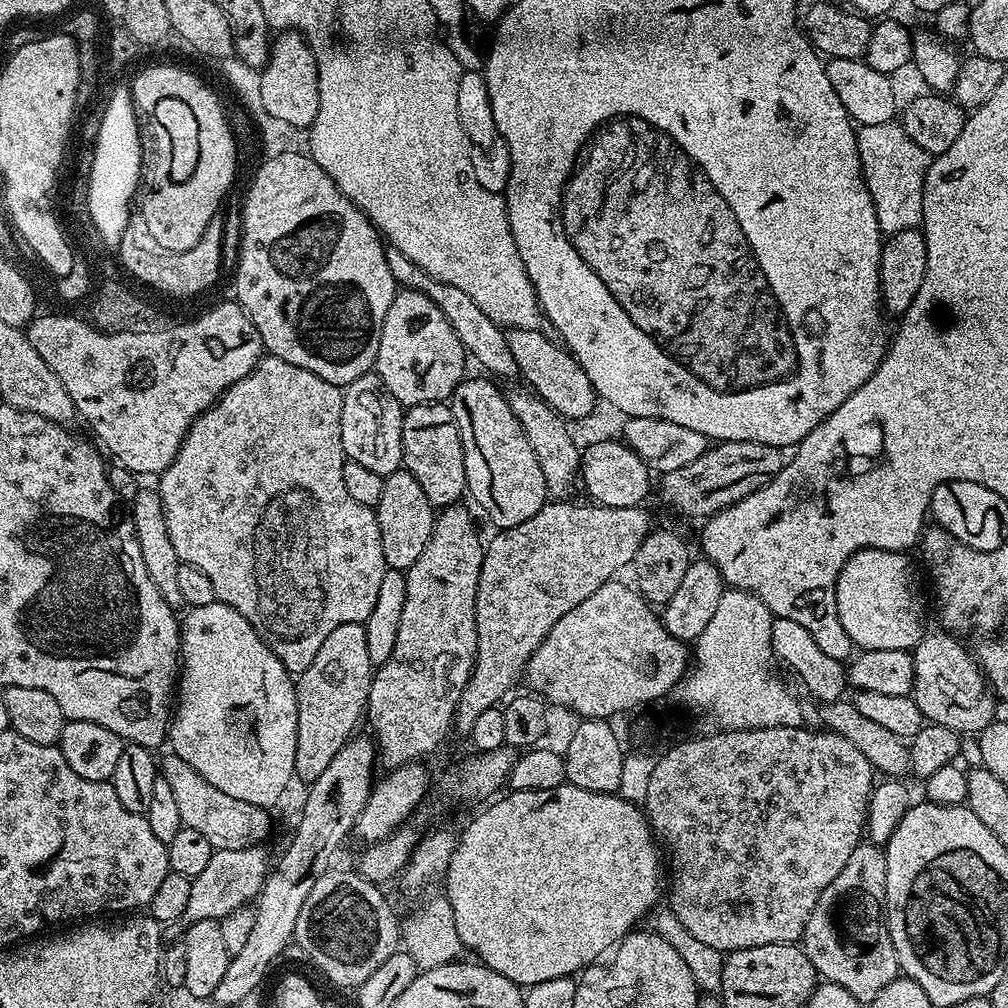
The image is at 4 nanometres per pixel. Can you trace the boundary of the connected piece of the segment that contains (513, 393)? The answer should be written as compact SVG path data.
M527 387L507 389L508 405L518 418L522 430L526 434L526 442L534 450L538 458L538 466L542 466L542 478L546 478L548 495L552 498L568 498L572 487L577 487L580 475L581 449L576 449L576 440L572 437L569 421L559 416L549 404Z

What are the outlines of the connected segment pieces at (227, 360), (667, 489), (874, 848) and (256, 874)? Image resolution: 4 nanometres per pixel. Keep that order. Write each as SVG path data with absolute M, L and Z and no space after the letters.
M231 303L216 304L213 308L206 309L201 316L196 316L193 320L186 321L185 324L172 324L169 328L152 328L149 332L136 332L140 330L106 332L93 326L87 319L84 319L84 321L79 320L76 316L43 316L43 314L37 315L27 325L26 331L28 333L28 341L34 346L34 350L38 350L38 354L42 354L46 366L50 366L50 370L54 370L54 374L60 379L62 386L66 386L66 394L70 394L72 405L76 407L79 419L84 419L92 427L93 434L97 436L95 439L101 445L104 443L108 447L108 452L112 455L111 459L137 474L143 474L143 472L159 474L167 470L170 462L174 462L174 458L182 446L184 435L188 433L190 425L207 408L211 408L231 384L238 382L246 374L250 374L253 368L255 368L256 363L265 355L266 349L262 338L258 334L258 330L254 326L254 322L240 307L239 303Z
M749 440L716 442L706 454L702 454L702 458L690 462L690 466L663 473L660 496L674 511L684 516L711 518L717 512L733 508L742 498L765 488L782 471L785 463L785 453L769 444Z
M871 842L858 845L846 866L842 866L842 874L822 890L822 898L818 898L802 937L804 953L810 958L814 970L827 983L848 990L864 1006L871 1005L881 990L901 975L886 919L884 853L883 847Z
M257 846L246 850L213 851L206 870L192 880L190 886L190 902L186 902L184 920L215 920L219 922L232 911L245 907L255 901L264 885L264 878L270 871L270 860L263 847Z

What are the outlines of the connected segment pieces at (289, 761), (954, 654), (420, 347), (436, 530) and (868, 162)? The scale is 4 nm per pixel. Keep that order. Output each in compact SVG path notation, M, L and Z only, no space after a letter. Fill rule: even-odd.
M217 602L210 606L188 608L186 614L188 617L185 620L183 617L180 624L179 659L182 663L178 668L178 703L175 705L174 715L170 720L171 751L178 758L182 758L182 762L186 762L191 768L198 770L198 774L202 774L202 778L206 778L206 782L210 782L210 786L218 786L218 790L230 794L230 798L238 798L238 802L250 802L259 808L271 809L272 804L278 803L280 795L287 790L288 783L293 783L296 775L294 750L298 730L298 706L296 705L296 686L293 677L284 669L280 659L270 650L270 646L266 646L266 642L256 633L254 626L250 626L250 622L246 622L246 618L242 618L242 614L238 614L238 610Z
M943 630L937 636L925 635L912 652L914 686L912 699L925 721L941 724L950 730L979 734L997 719L994 695L975 655L959 644L955 635Z
M397 291L390 310L386 310L386 322L382 322L382 338L374 365L376 375L386 382L390 394L394 394L402 406L447 401L465 379L464 360L463 342L450 326L446 314L430 297L415 291Z
M453 502L439 509L426 550L406 569L406 606L398 642L372 677L366 724L368 720L379 759L389 769L423 761L443 746L448 731L453 731L456 704L476 662L476 595L485 545L482 540L480 544L476 524L462 505Z
M882 122L878 126L859 125L856 128L856 145L881 233L920 228L924 218L924 183L930 163L928 152L908 137L900 122Z

